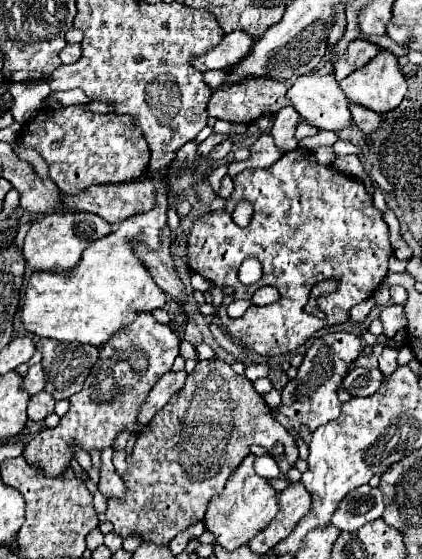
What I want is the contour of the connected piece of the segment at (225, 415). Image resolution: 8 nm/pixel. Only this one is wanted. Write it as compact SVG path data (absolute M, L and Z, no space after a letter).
M211 359L211 361L197 361L197 367L193 373L187 375L187 381L183 389L173 395L175 403L169 405L167 413L165 407L153 417L151 427L143 429L143 433L137 437L137 443L127 457L127 471L121 475L127 493L123 499L107 499L107 521L113 523L113 531L127 539L131 535L139 535L143 541L153 543L169 543L177 533L185 531L189 525L203 519L203 511L207 509L207 503L213 495L219 495L223 491L231 471L241 463L241 459L247 455L247 447L257 443L273 451L277 443L283 445L281 455L271 457L279 463L281 473L287 473L295 461L297 461L297 443L291 433L287 433L285 427L279 427L275 419L269 413L269 407L261 399L261 395L253 389L253 383L237 375L223 359Z

